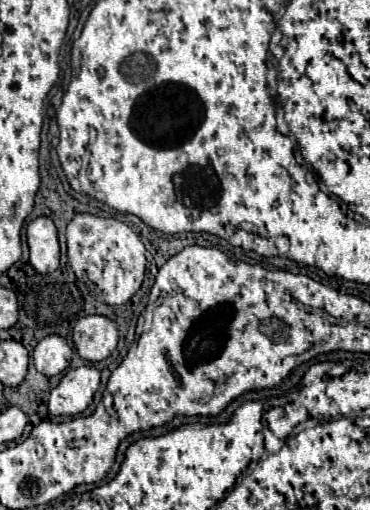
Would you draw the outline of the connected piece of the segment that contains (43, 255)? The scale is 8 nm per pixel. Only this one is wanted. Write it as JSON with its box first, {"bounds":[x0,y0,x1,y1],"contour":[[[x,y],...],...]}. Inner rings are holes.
{"bounds":[26,216,60,274],"contour":[[[48,216],[34,218],[26,228],[28,248],[30,248],[30,264],[36,272],[48,274],[54,272],[60,264],[60,246],[58,246],[58,230]]]}

